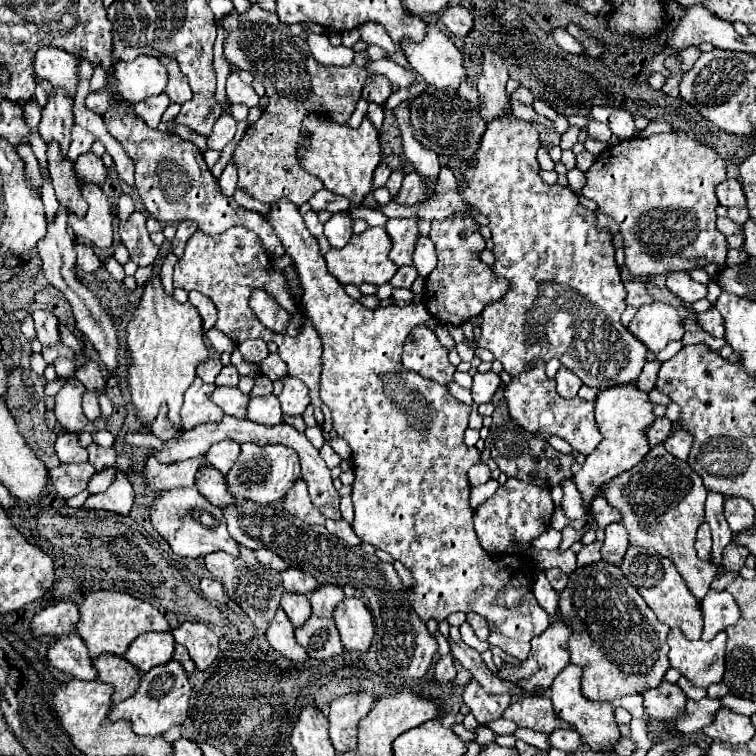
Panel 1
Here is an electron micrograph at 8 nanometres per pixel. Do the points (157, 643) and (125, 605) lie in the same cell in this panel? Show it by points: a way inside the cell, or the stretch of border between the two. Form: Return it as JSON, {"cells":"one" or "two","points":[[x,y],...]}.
{"cells":"two","points":[[123,657],[129,644],[143,634],[151,632],[172,633]]}

